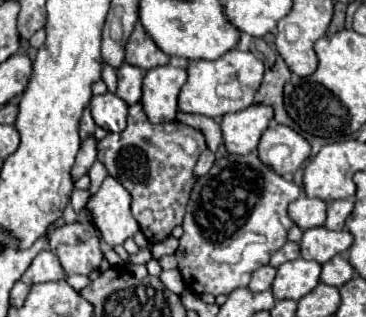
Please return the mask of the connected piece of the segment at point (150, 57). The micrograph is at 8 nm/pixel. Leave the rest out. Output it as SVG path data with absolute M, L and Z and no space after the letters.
M137 24L131 38L127 40L125 62L139 66L141 70L149 70L149 68L167 64L169 56L163 50L159 50L157 44L153 42L153 38L145 32L145 28L141 24Z

